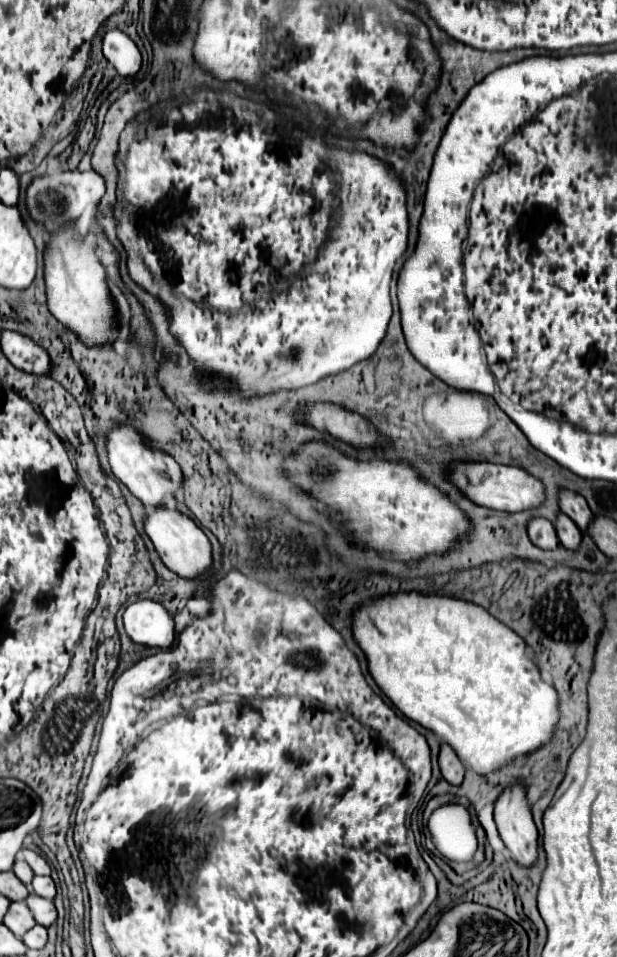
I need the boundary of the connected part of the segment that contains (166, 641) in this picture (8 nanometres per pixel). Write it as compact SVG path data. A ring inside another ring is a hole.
M138 599L124 611L124 629L134 643L166 649L174 641L172 615L152 599Z

